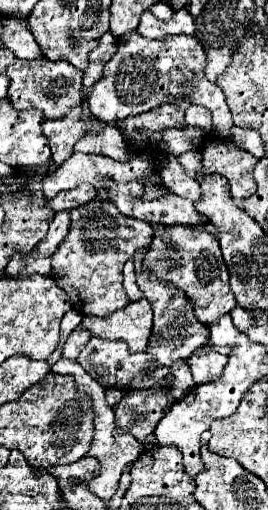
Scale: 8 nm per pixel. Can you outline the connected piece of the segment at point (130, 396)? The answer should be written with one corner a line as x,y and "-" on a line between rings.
166,375
150,389
134,389
128,391
126,397
114,405
116,425
122,431
130,431
140,443
146,441
150,433
154,433
158,421
164,417
166,407
170,407
176,399
170,393
174,377

